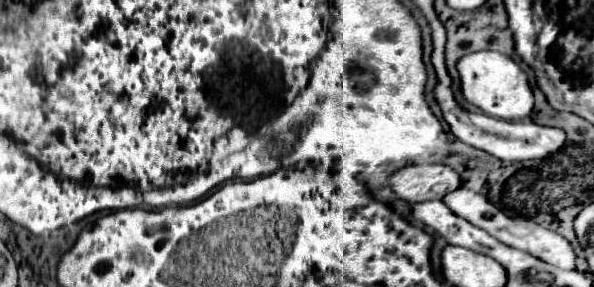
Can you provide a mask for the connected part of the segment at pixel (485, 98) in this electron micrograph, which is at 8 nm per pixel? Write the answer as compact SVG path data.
M497 51L469 53L459 59L457 69L461 75L461 89L463 89L465 99L469 103L477 105L487 115L517 121L517 119L527 117L533 111L535 97L533 97L533 89L529 85L529 77L521 69L521 65L515 63L511 57L497 53Z

